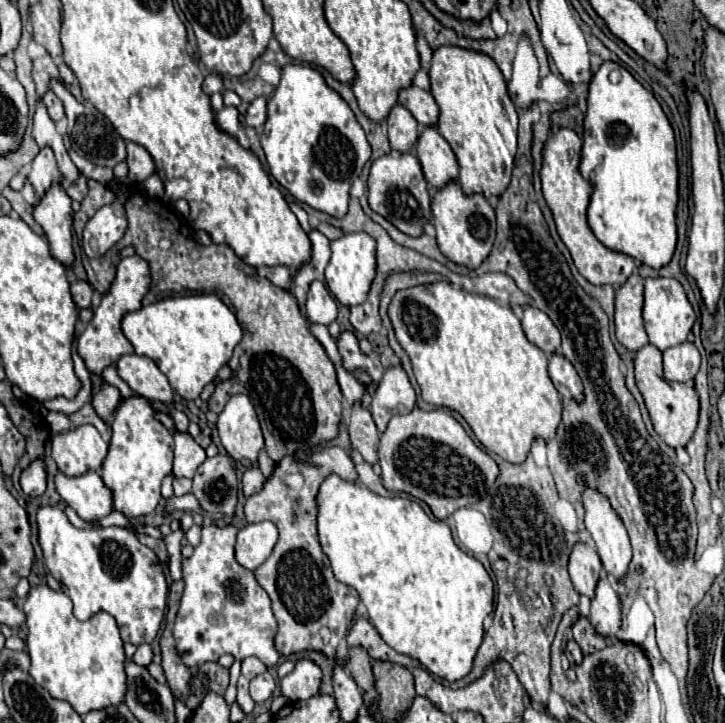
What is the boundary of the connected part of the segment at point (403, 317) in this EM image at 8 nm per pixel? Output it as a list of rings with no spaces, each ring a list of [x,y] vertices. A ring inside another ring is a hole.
[[[440,280],[434,284],[398,290],[388,306],[388,316],[396,340],[410,356],[422,398],[428,404],[460,412],[486,450],[508,462],[520,464],[526,460],[530,442],[536,436],[544,440],[554,438],[560,424],[562,398],[548,376],[546,354],[528,342],[520,320],[510,308],[500,306],[482,294],[456,290],[450,282]]]

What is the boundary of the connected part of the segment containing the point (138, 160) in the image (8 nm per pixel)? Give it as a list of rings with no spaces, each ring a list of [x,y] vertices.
[[[128,142],[126,150],[128,150],[128,160],[126,162],[128,162],[128,168],[130,168],[128,178],[132,182],[144,182],[148,176],[154,174],[154,170],[156,170],[154,160],[144,146],[140,146],[136,142]]]

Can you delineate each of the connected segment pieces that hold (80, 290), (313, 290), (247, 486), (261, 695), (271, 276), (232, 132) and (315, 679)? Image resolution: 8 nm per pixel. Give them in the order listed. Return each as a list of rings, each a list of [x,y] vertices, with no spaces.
[[[76,280],[76,282],[72,282],[70,290],[72,290],[72,300],[78,308],[92,308],[92,292],[94,290],[88,282]]]
[[[312,282],[306,298],[306,316],[312,324],[330,326],[338,316],[338,306],[334,296],[328,292],[324,282]]]
[[[250,466],[246,470],[246,482],[242,482],[242,488],[244,488],[244,496],[252,496],[256,492],[262,490],[266,478],[262,476],[262,472],[258,470],[258,466]]]
[[[264,672],[250,682],[250,696],[254,702],[266,702],[272,696],[274,688],[276,688],[274,678],[270,676],[270,672]]]
[[[272,266],[256,268],[257,274],[266,277],[272,284],[280,286],[280,288],[288,288],[290,286],[290,270],[288,266]]]
[[[230,106],[230,108],[222,108],[222,110],[216,114],[216,126],[218,126],[224,134],[236,138],[236,136],[238,136],[238,130],[240,130],[238,110],[236,110],[234,106]]]
[[[304,658],[304,660],[298,660],[296,668],[286,678],[280,680],[280,690],[286,698],[308,700],[318,694],[320,678],[322,678],[320,668],[314,662]]]

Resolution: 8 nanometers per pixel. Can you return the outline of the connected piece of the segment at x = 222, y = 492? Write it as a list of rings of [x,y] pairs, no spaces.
[[[228,456],[208,458],[194,476],[192,494],[202,510],[234,516],[238,504],[238,478]]]

